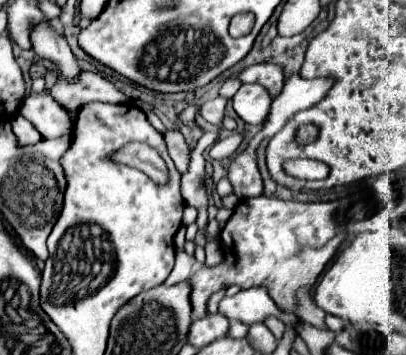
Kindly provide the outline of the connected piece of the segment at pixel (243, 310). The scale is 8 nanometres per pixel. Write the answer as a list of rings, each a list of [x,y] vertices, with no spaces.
[[[247,288],[239,290],[231,298],[225,296],[219,304],[219,312],[225,314],[229,320],[241,320],[245,324],[263,322],[267,316],[277,316],[283,320],[285,326],[295,326],[299,323],[295,313],[284,313],[273,304],[267,288]]]

